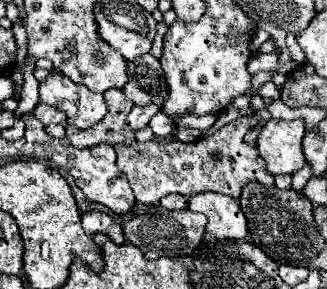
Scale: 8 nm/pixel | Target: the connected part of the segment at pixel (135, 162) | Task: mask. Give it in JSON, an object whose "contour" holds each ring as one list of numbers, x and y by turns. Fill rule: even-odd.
{"contour":[[250,113,250,115,240,115,236,121,224,125,214,135,196,139,192,143,182,143,174,139,168,145,160,145,156,141,148,141,148,143,134,141,128,147,114,145,118,155,116,165,128,177,138,203,158,205,158,201,170,193,192,197,204,191,224,193,238,199,242,187,250,181,274,185,274,177,266,171,266,161,262,161,258,149,246,145,244,141,244,135,250,131,250,127,256,127,258,123,260,117],[212,153,218,153,218,159,212,159]]}

